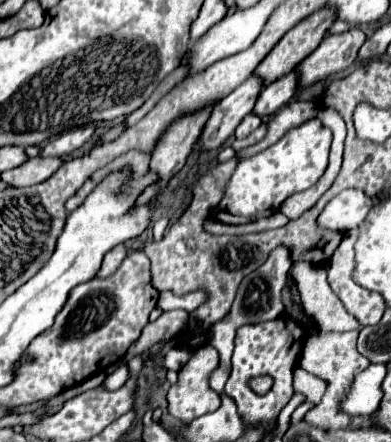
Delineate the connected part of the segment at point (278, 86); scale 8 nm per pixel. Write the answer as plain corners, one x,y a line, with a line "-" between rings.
293,70
285,76
281,76
279,80
271,82
269,86
265,86
253,112
261,118
273,116
277,110
281,110
285,104
289,104
293,100
293,96
297,94
297,88
299,88
299,72

